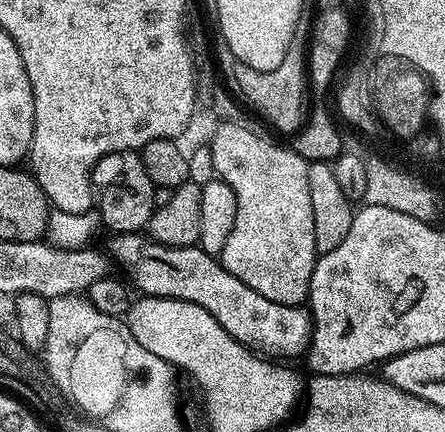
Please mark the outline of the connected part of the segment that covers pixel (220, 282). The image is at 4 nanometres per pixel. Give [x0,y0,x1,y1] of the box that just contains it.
[110,233,312,360]

